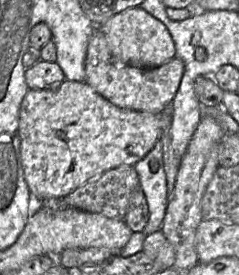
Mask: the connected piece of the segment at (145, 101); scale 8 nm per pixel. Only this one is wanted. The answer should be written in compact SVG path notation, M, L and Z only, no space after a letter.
M95 26L87 48L85 73L85 82L115 106L161 115L176 95L184 73L184 62L174 57L155 68L129 66L113 55L105 35Z

